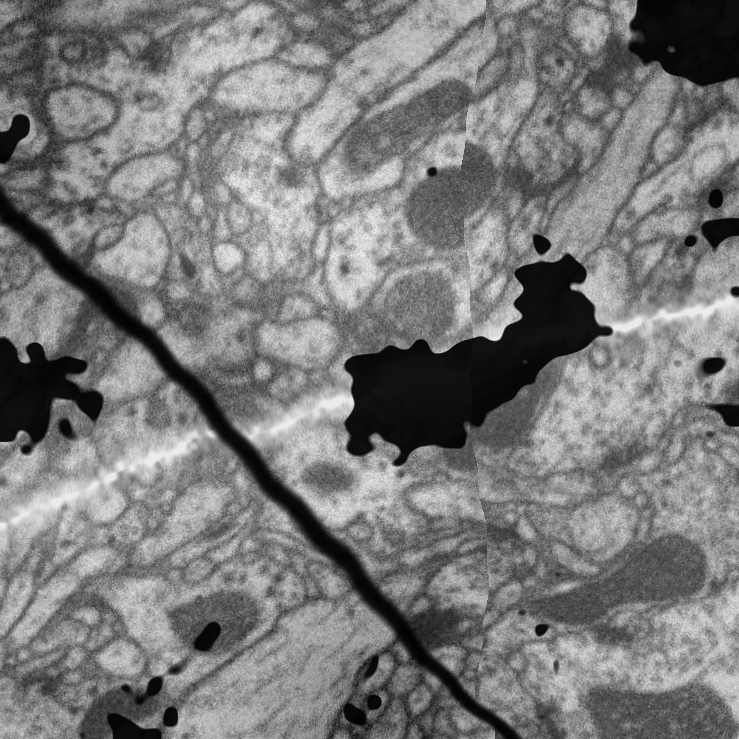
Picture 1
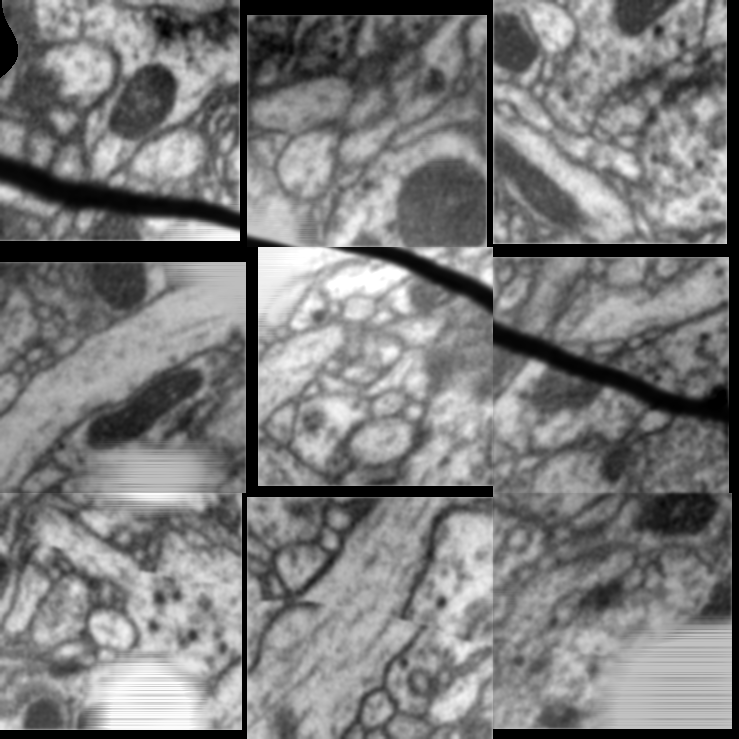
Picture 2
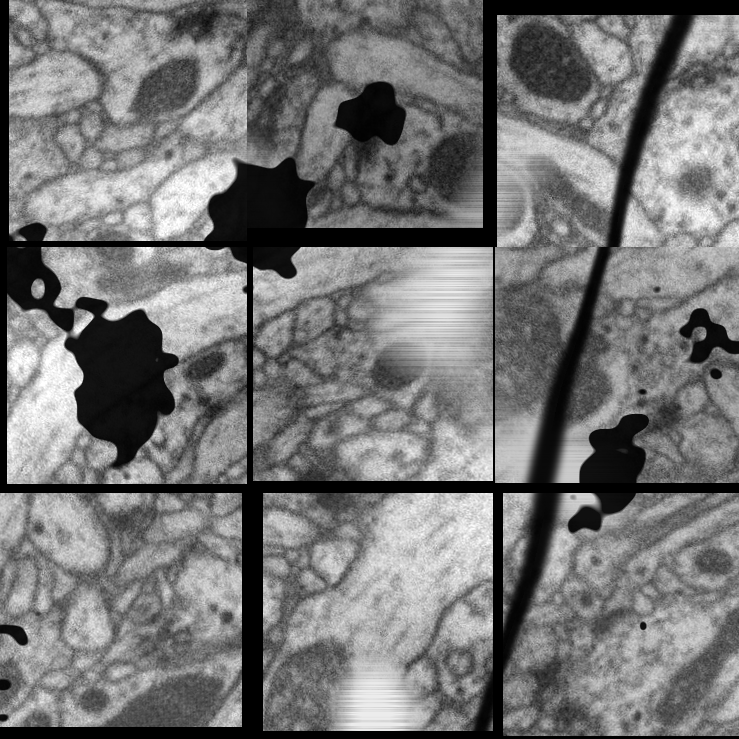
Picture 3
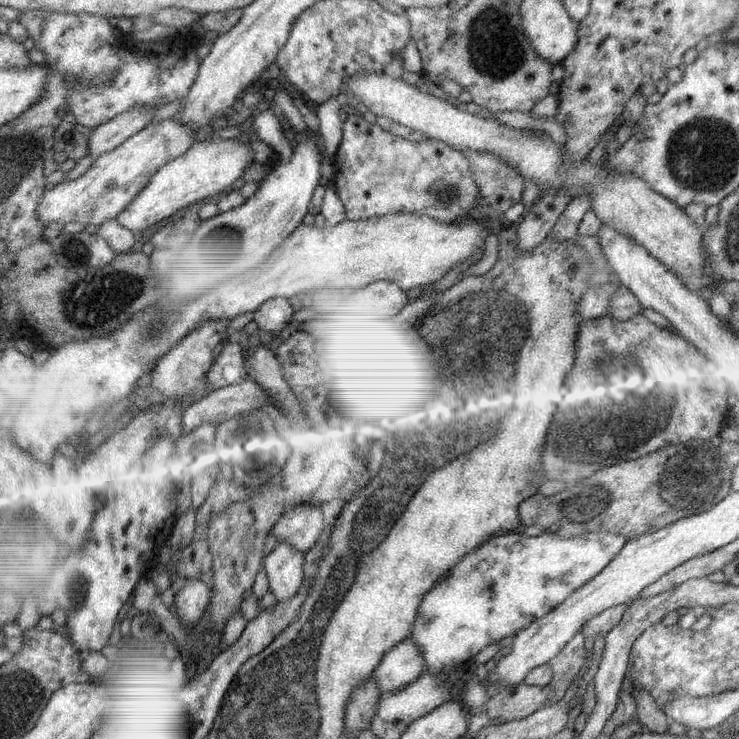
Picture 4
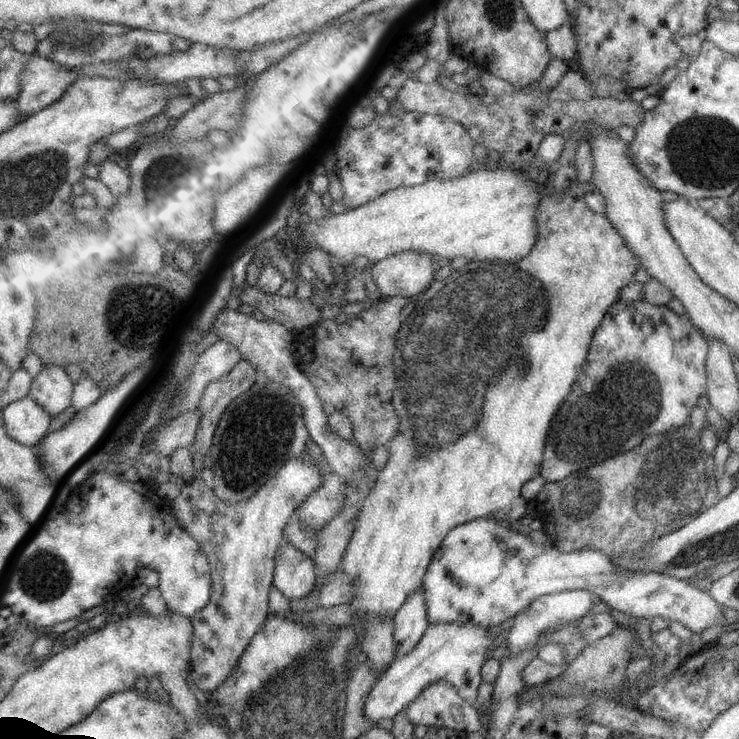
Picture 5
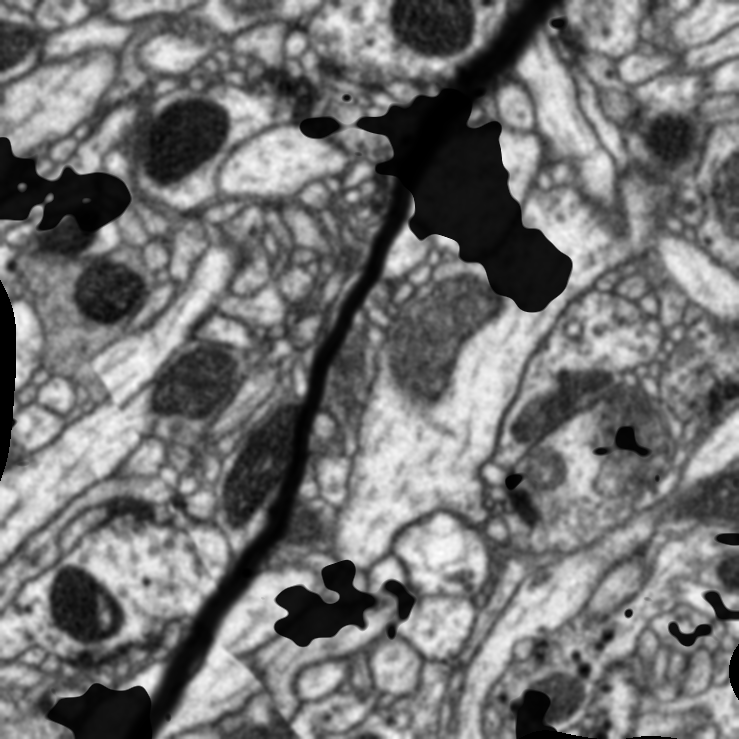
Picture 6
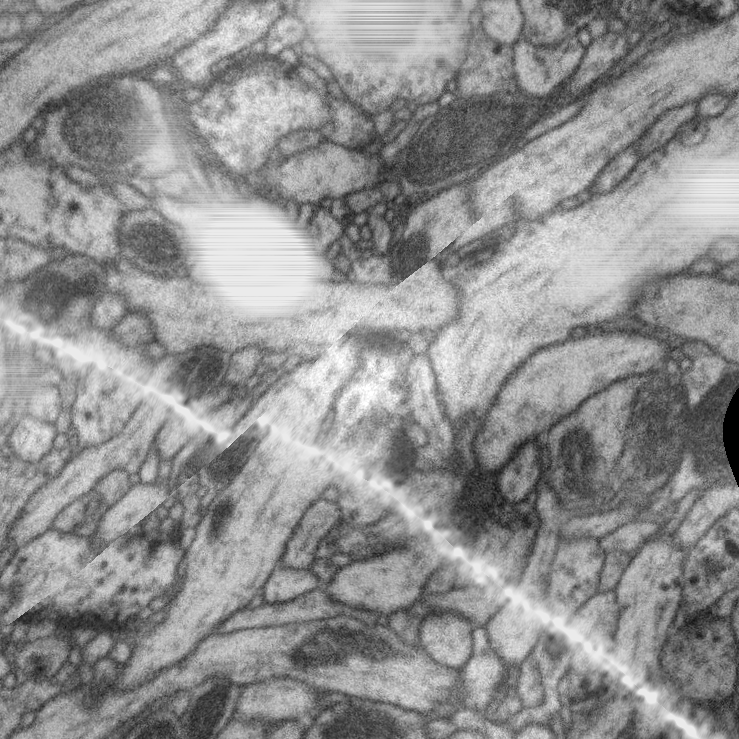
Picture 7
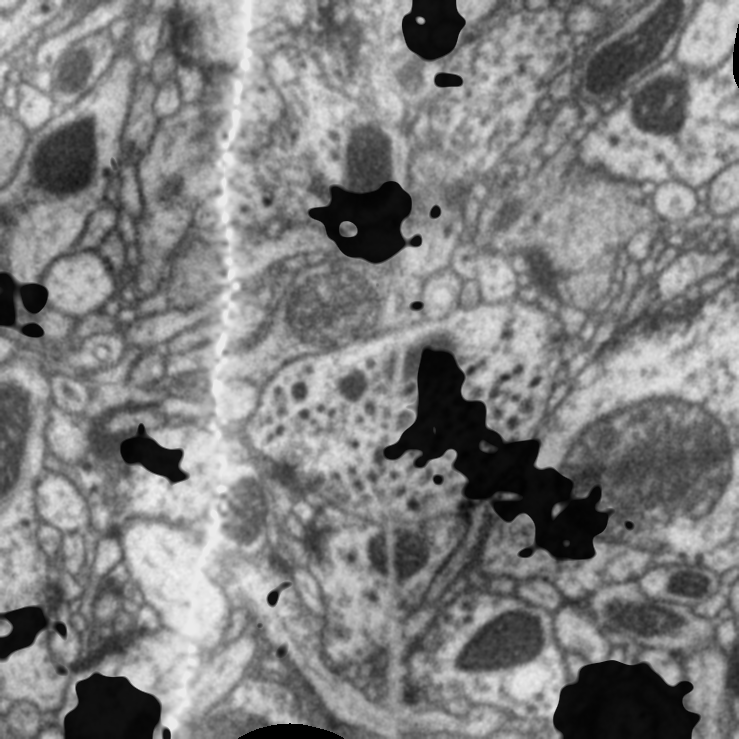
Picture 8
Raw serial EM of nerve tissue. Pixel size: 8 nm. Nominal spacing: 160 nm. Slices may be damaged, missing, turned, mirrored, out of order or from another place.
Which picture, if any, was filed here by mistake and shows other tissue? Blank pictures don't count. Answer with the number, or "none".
8

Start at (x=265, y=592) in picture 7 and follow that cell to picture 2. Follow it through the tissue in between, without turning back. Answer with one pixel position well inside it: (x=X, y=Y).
(x=295, y=567)

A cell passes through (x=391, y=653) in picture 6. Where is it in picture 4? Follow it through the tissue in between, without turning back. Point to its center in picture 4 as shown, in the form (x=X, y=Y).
(x=445, y=724)

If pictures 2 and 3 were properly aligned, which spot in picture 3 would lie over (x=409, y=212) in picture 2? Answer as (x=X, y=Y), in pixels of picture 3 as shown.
(x=436, y=168)

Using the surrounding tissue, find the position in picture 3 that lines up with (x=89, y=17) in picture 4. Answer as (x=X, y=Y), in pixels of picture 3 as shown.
(x=120, y=11)

